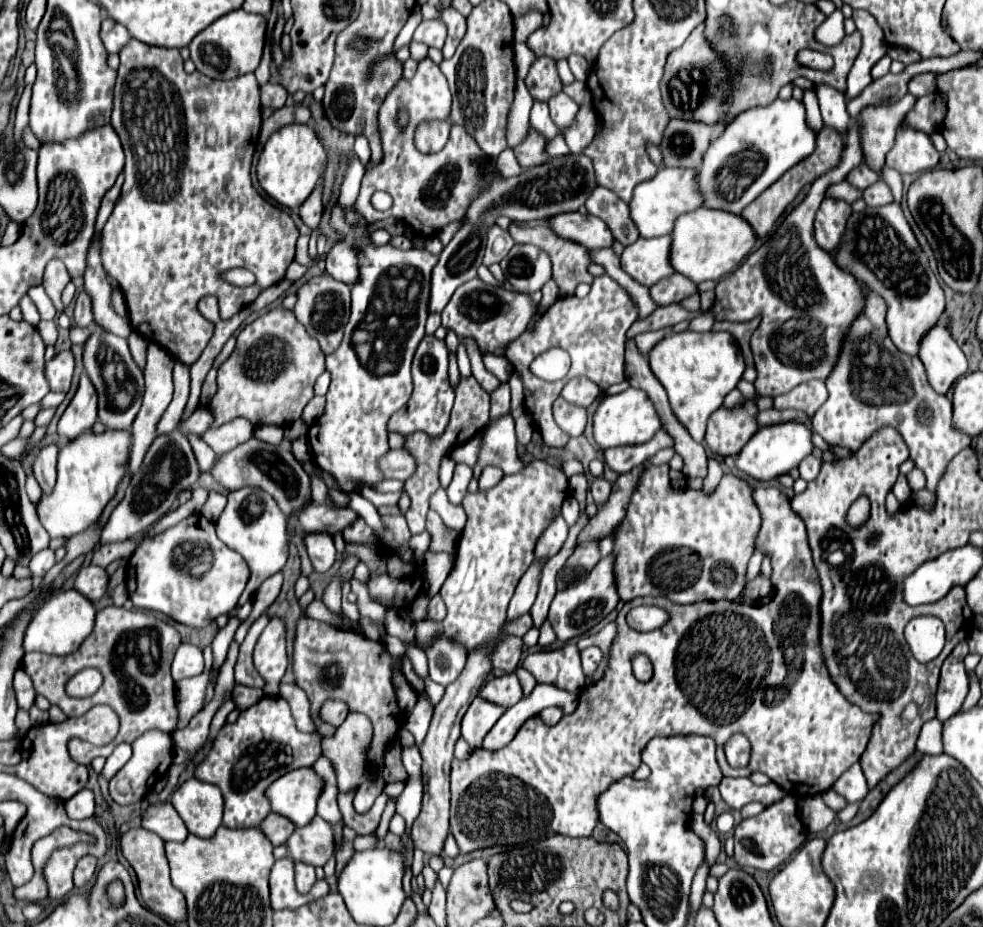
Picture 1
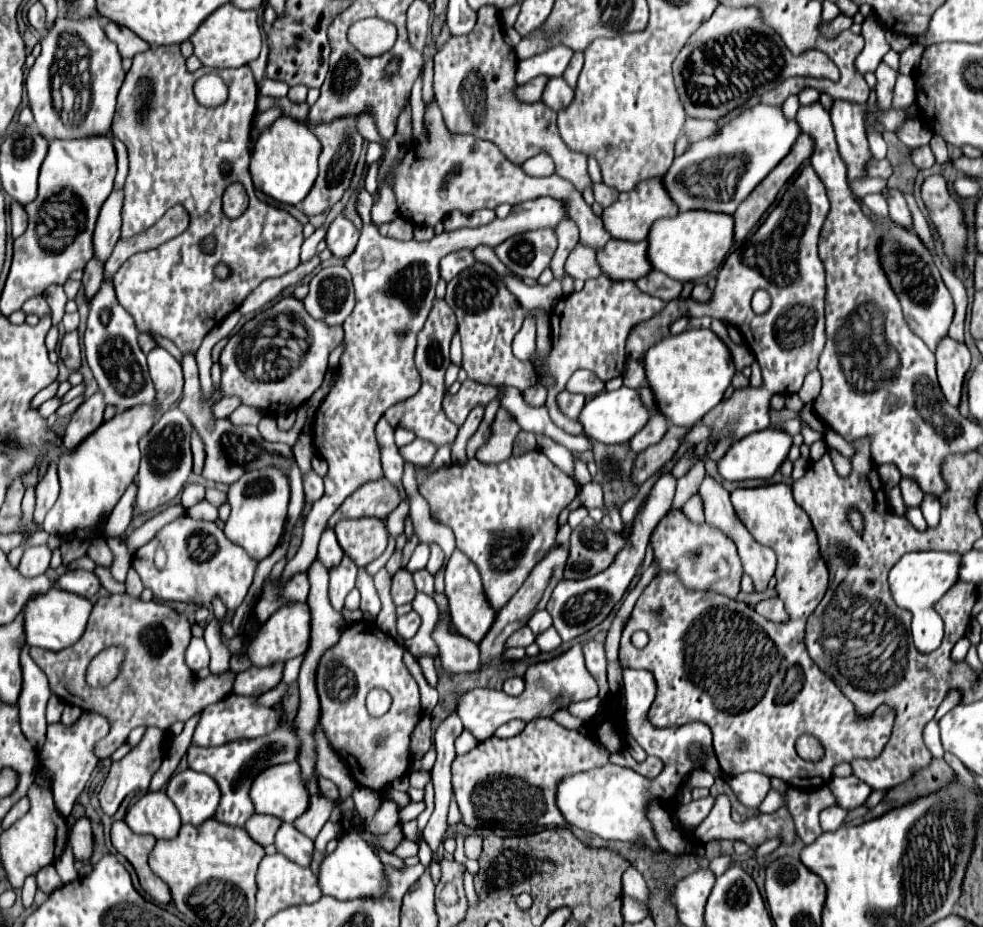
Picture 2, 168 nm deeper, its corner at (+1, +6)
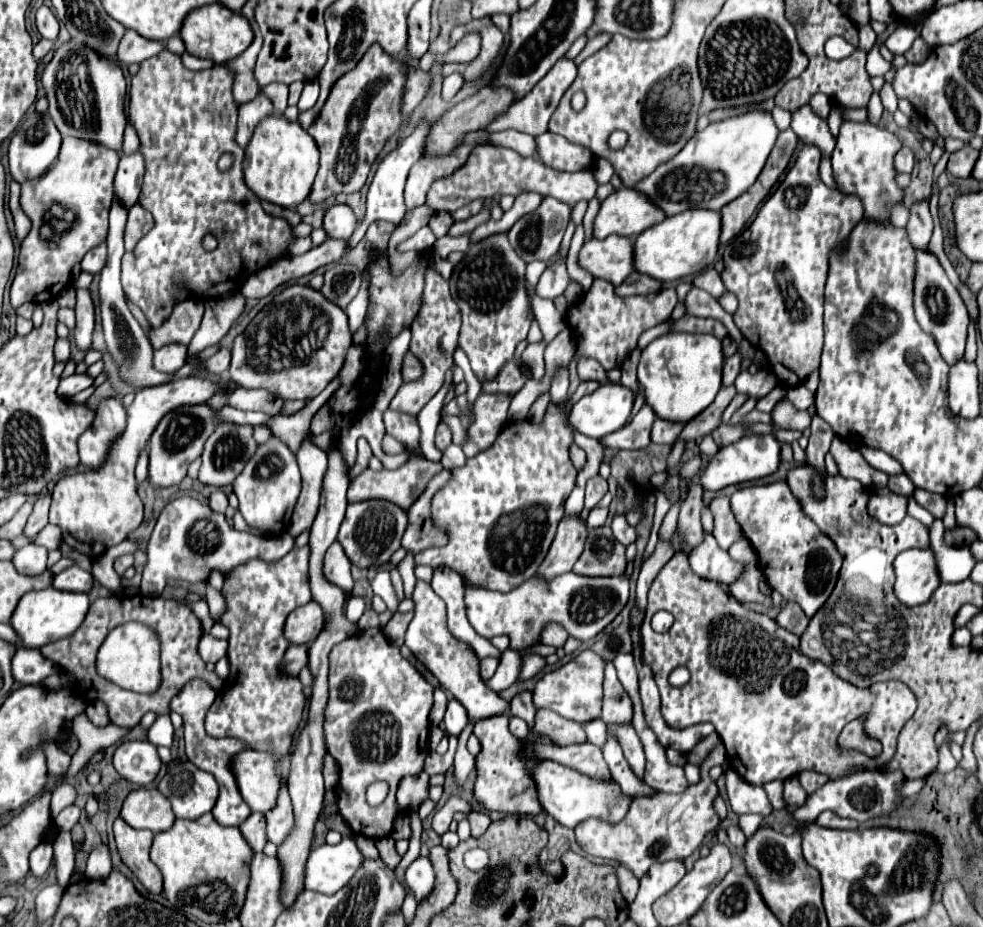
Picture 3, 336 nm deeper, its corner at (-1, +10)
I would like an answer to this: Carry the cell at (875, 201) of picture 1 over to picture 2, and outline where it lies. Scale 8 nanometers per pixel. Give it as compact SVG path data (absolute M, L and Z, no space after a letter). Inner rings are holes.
M883 189L881 195L887 199L889 217L891 217L895 223L911 229L911 227L913 227L913 225L911 225L911 213L909 213L909 209L907 209L907 203L905 203L905 199L903 199L903 193L897 191L897 189Z

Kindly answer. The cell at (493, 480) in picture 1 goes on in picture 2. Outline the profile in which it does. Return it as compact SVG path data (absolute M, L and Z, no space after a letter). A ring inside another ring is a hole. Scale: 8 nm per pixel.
M521 431L514 442L512 455L520 456L528 451L537 449L536 437L534 433Z

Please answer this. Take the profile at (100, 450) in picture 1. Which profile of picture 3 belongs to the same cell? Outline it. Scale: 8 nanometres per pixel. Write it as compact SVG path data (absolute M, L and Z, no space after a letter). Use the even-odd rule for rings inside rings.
M185 377L157 387L139 389L135 401L127 409L129 417L125 433L113 443L107 463L99 471L73 473L57 481L53 489L49 523L61 529L63 541L93 559L97 559L105 549L125 541L129 533L135 531L143 521L143 503L137 495L135 463L139 451L149 443L149 437L161 417L179 405L205 403L217 393L231 393L235 387L237 385L225 377L221 377L219 381L211 381L207 377Z

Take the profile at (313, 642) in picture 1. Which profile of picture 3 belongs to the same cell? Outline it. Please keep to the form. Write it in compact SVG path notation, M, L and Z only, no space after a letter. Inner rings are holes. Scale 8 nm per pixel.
M365 629L361 635L353 635L337 643L329 653L329 699L325 707L325 745L327 751L339 763L339 783L335 787L337 807L343 819L349 823L353 833L365 835L369 839L387 837L393 831L393 823L401 817L407 807L397 803L397 787L405 775L415 775L423 771L425 759L429 755L427 735L429 735L429 711L433 707L433 685L427 683L421 673L399 653L399 647L389 643L381 629ZM375 781L387 781L391 791L387 799L371 807L365 799L365 791Z

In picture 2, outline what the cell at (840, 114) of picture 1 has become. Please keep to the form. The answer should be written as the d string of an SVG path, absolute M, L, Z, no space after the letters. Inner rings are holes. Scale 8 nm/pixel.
M833 101L831 105L831 121L833 121L833 129L835 129L835 139L839 145L839 153L843 157L843 161L847 163L847 175L849 181L857 179L857 177L865 177L863 173L863 165L871 159L869 153L869 145L867 145L867 135L865 135L865 123L863 123L863 115L867 111L867 107L871 105L871 101L867 103L853 103L853 101Z

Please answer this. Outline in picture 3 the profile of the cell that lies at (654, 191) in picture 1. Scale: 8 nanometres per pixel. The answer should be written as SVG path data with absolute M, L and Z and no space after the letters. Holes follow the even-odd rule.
M623 187L613 191L603 203L593 221L593 237L605 239L609 235L637 237L647 227L665 219L661 209L653 209L649 201L641 201L633 189Z

